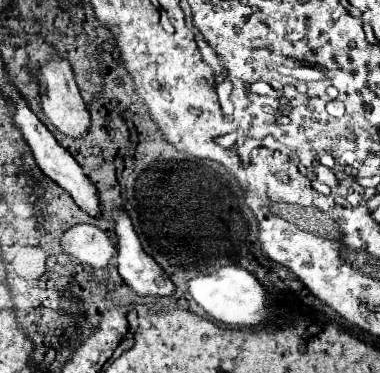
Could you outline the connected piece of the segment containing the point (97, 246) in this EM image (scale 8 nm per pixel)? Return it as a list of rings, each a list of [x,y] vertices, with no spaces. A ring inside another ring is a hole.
[[[78,224],[66,230],[60,238],[60,246],[66,256],[90,268],[104,268],[116,254],[116,246],[106,232],[90,224]]]

